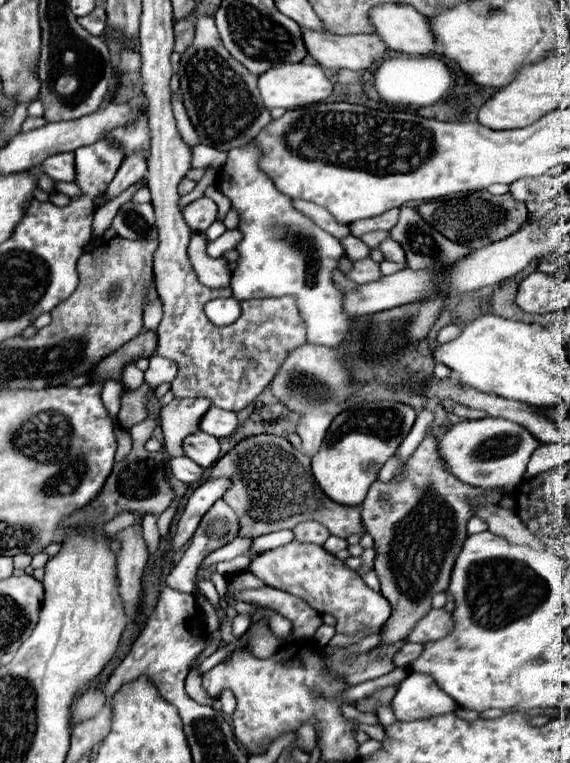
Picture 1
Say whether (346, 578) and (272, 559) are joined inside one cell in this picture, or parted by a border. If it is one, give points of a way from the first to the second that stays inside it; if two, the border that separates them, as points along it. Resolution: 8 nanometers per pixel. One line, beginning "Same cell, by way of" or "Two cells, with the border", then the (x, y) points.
Same cell, by way of (324, 562)

